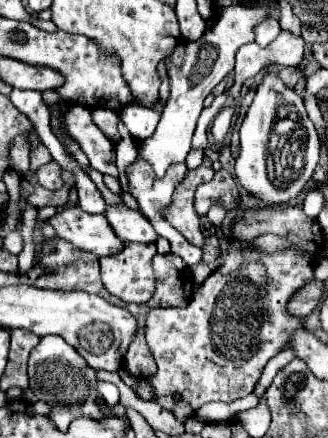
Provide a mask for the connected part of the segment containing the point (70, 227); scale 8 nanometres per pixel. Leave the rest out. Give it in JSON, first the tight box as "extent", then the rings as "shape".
{"extent":[49,208,125,256],"shape":[[[65,208],[63,212],[55,214],[49,224],[53,224],[59,238],[97,256],[113,256],[125,248],[125,240],[115,234],[105,214]]]}

